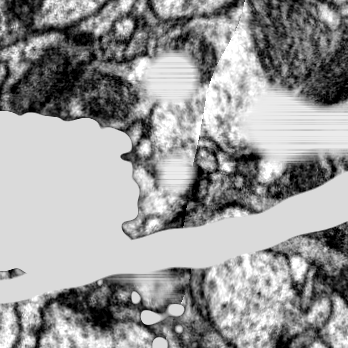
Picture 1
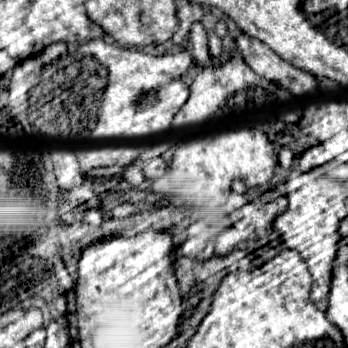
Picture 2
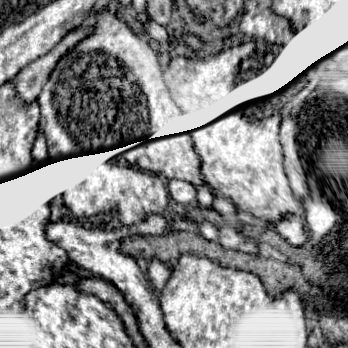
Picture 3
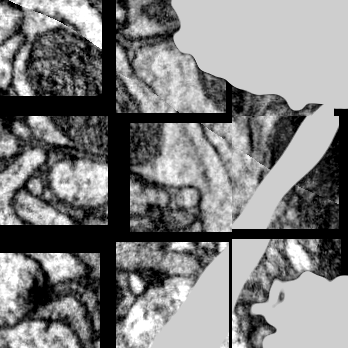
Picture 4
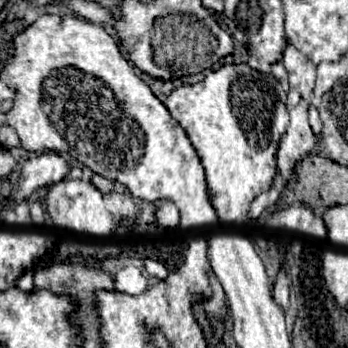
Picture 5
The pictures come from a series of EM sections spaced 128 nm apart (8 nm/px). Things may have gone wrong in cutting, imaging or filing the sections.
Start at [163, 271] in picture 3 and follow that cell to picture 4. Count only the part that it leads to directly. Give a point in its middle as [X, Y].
[138, 287]

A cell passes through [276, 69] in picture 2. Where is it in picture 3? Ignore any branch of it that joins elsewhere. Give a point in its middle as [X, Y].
[32, 79]

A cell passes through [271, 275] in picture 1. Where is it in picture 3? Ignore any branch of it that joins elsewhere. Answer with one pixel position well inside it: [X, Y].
[224, 315]

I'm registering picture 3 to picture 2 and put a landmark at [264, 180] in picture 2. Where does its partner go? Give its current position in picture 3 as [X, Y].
[80, 211]

